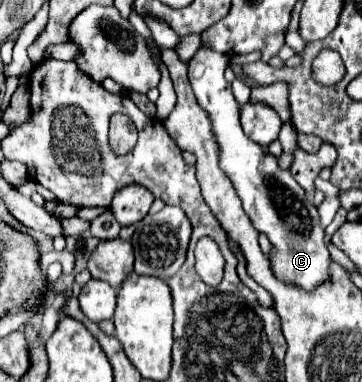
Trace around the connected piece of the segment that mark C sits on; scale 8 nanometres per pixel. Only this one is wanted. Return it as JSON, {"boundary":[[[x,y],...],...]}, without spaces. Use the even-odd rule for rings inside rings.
{"boundary":[[[200,48],[198,54],[188,62],[188,78],[190,78],[190,84],[192,84],[194,96],[200,104],[200,108],[208,112],[208,118],[210,118],[210,124],[212,124],[212,134],[216,138],[218,154],[220,154],[220,168],[232,180],[232,184],[238,192],[238,198],[242,200],[244,212],[250,216],[254,228],[258,232],[266,234],[268,240],[274,244],[274,252],[270,254],[270,260],[272,260],[272,268],[274,268],[276,276],[284,282],[292,282],[292,284],[298,284],[306,290],[312,290],[314,286],[322,284],[328,278],[328,262],[330,262],[330,254],[324,246],[324,230],[320,228],[320,218],[318,218],[316,206],[312,202],[308,202],[304,188],[294,180],[290,170],[280,170],[278,158],[268,154],[260,144],[252,142],[242,132],[240,118],[238,118],[240,104],[236,102],[236,98],[232,94],[230,82],[226,82],[226,78],[224,78],[226,64],[228,64],[226,54],[214,54],[212,50],[206,50],[206,48]]]}

